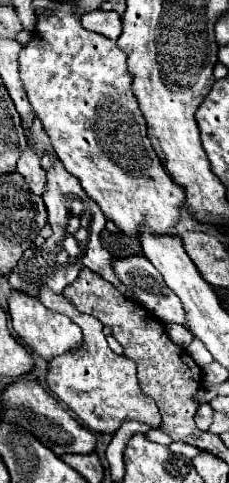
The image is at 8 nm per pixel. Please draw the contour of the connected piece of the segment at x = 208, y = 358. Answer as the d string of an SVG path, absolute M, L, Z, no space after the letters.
M197 338L192 340L191 344L186 348L186 352L189 352L191 358L195 358L195 362L197 362L201 368L213 362L213 356L211 356L209 350L203 346L203 342L199 342Z

